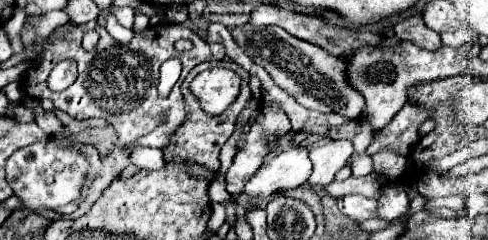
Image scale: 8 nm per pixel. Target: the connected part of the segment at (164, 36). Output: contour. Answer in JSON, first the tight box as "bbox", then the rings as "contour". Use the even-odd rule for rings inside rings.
{"bbox":[19,21,225,219],"contour":[[[99,21],[75,25],[73,29],[69,29],[69,33],[65,33],[65,37],[53,39],[47,45],[47,49],[41,53],[41,59],[35,61],[19,79],[21,91],[25,91],[29,97],[51,99],[57,109],[69,113],[73,119],[79,119],[79,121],[91,119],[91,117],[101,117],[101,119],[109,121],[117,133],[113,151],[101,159],[103,165],[101,165],[97,177],[91,181],[87,197],[77,207],[77,211],[73,211],[71,215],[61,215],[61,219],[81,217],[91,207],[91,203],[97,201],[101,191],[111,183],[113,175],[117,175],[117,171],[123,171],[129,165],[129,149],[133,145],[147,145],[147,147],[159,147],[159,149],[165,147],[165,143],[169,143],[169,137],[177,131],[177,127],[181,123],[185,123],[185,111],[183,111],[185,101],[179,91],[185,75],[191,71],[193,65],[206,61],[221,61],[225,56],[223,45],[219,45],[219,43],[209,45],[203,39],[199,39],[191,29],[187,29],[179,23],[159,21],[159,23],[149,25],[143,31],[133,31],[133,33],[135,33],[133,39],[125,45],[125,43],[117,43]],[[89,29],[95,29],[101,33],[95,51],[85,51],[81,47],[81,37]],[[177,39],[191,39],[195,47],[191,51],[177,53],[173,47]],[[169,57],[179,57],[183,61],[183,73],[181,73],[181,79],[177,81],[177,85],[171,89],[171,93],[167,97],[159,97],[159,93],[157,93],[159,67]],[[61,59],[77,61],[77,67],[79,67],[77,81],[64,91],[49,91],[47,75]]]}

